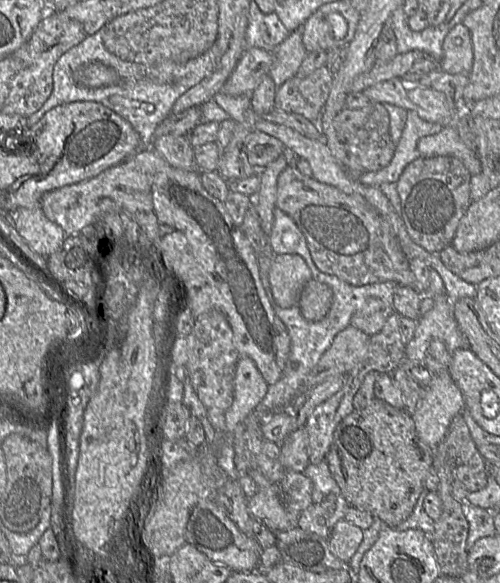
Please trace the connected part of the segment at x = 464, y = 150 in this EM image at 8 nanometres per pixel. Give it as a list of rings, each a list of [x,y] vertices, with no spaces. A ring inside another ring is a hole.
[[[455,125],[443,127],[437,134],[422,137],[417,143],[417,149],[419,158],[453,156],[462,161],[471,176],[482,172],[477,151],[463,142]]]

